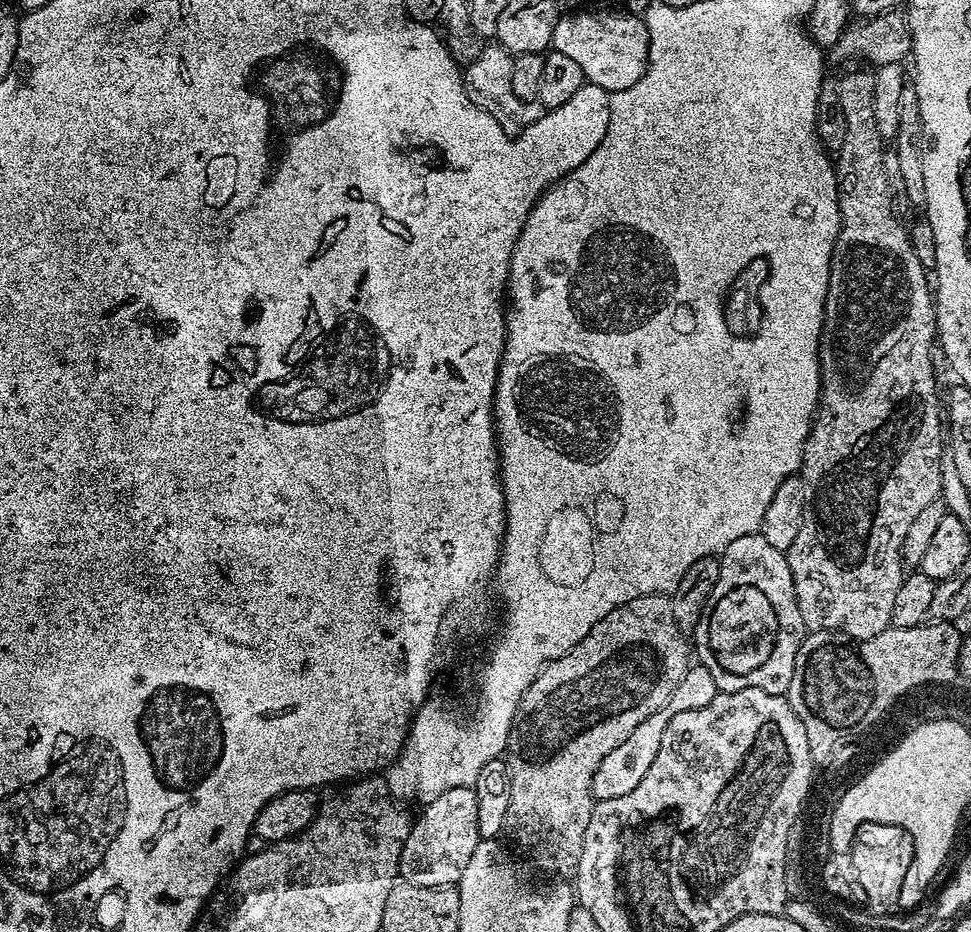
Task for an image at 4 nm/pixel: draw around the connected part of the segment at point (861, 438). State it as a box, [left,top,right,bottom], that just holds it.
[786,71,946,642]

